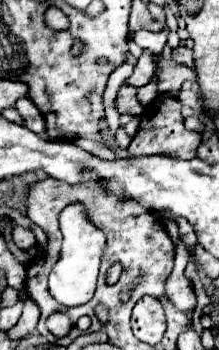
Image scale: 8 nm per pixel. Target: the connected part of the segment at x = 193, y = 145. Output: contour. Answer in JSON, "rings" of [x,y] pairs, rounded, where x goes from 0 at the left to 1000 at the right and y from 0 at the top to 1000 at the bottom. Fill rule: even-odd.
{"rings":[[[721,271],[648,323],[648,351],[630,380],[612,386],[603,409],[584,414],[584,437],[603,449],[630,443],[767,443],[767,449],[813,449],[813,454],[877,454],[895,449],[895,426],[922,409],[922,386],[895,374],[858,374],[840,363],[840,340],[822,323],[831,300],[804,277],[785,271]]]}

